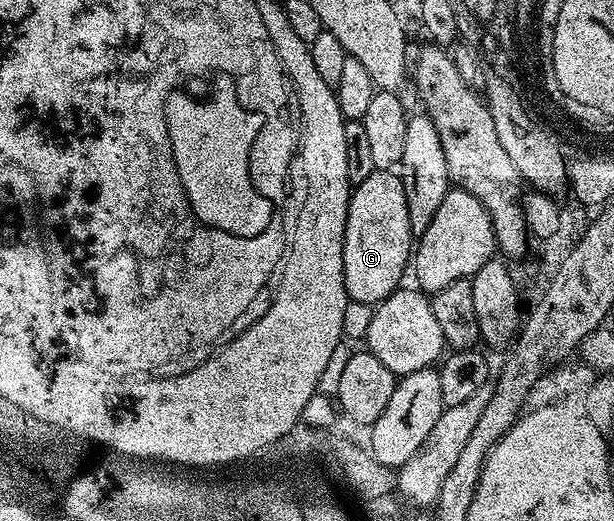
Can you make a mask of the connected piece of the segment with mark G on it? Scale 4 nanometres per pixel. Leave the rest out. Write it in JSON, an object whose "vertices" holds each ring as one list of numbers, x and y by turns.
{"vertices":[[375,170,368,180,364,180,360,185,353,187,350,192,350,203,348,204,348,220,346,221,346,231,344,232,344,284,346,285,346,295,352,302,364,302,377,304,385,300,393,290,399,289,403,285,402,277,407,277,408,267,412,262,412,235,408,224,408,196,404,196,404,184,401,177,394,170]]}

